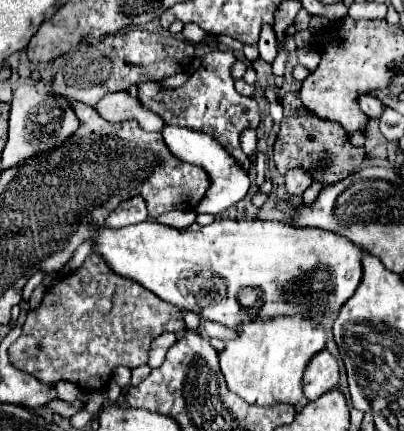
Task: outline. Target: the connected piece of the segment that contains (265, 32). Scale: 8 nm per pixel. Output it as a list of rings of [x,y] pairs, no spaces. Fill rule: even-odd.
[[[262,25],[260,29],[260,39],[258,39],[258,51],[260,51],[260,59],[264,59],[266,63],[272,63],[276,59],[276,35],[272,25]]]

